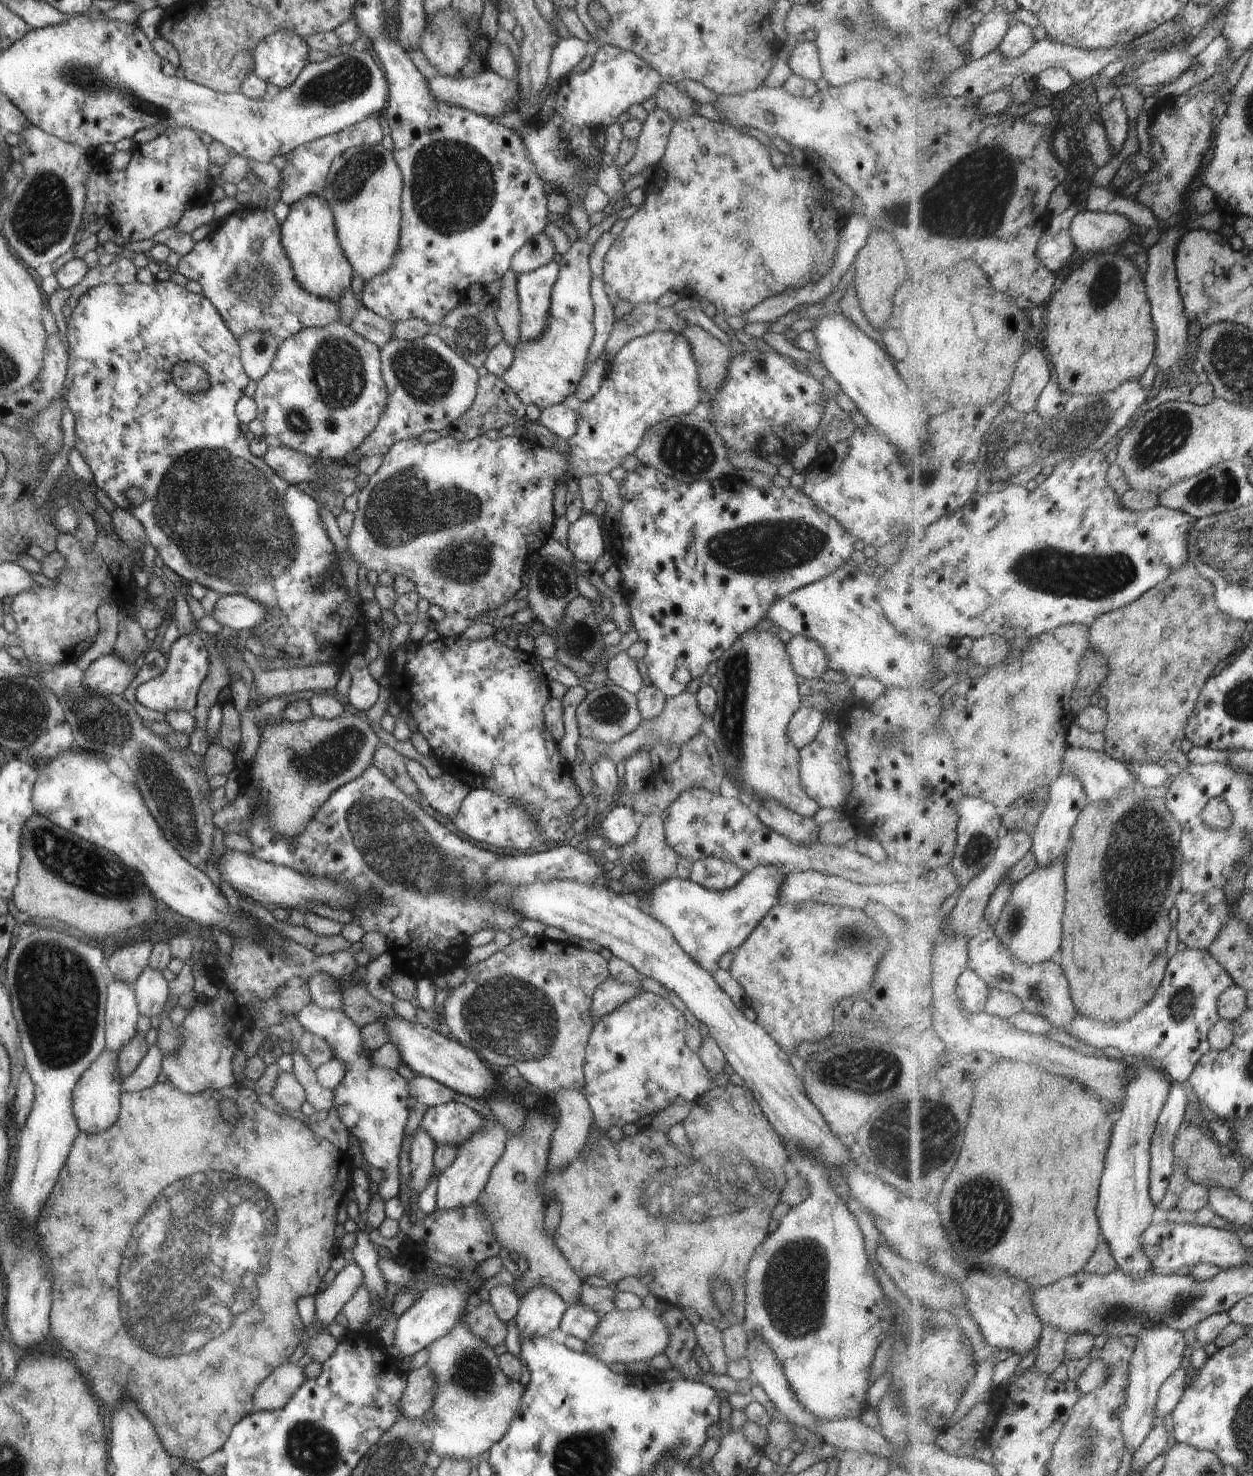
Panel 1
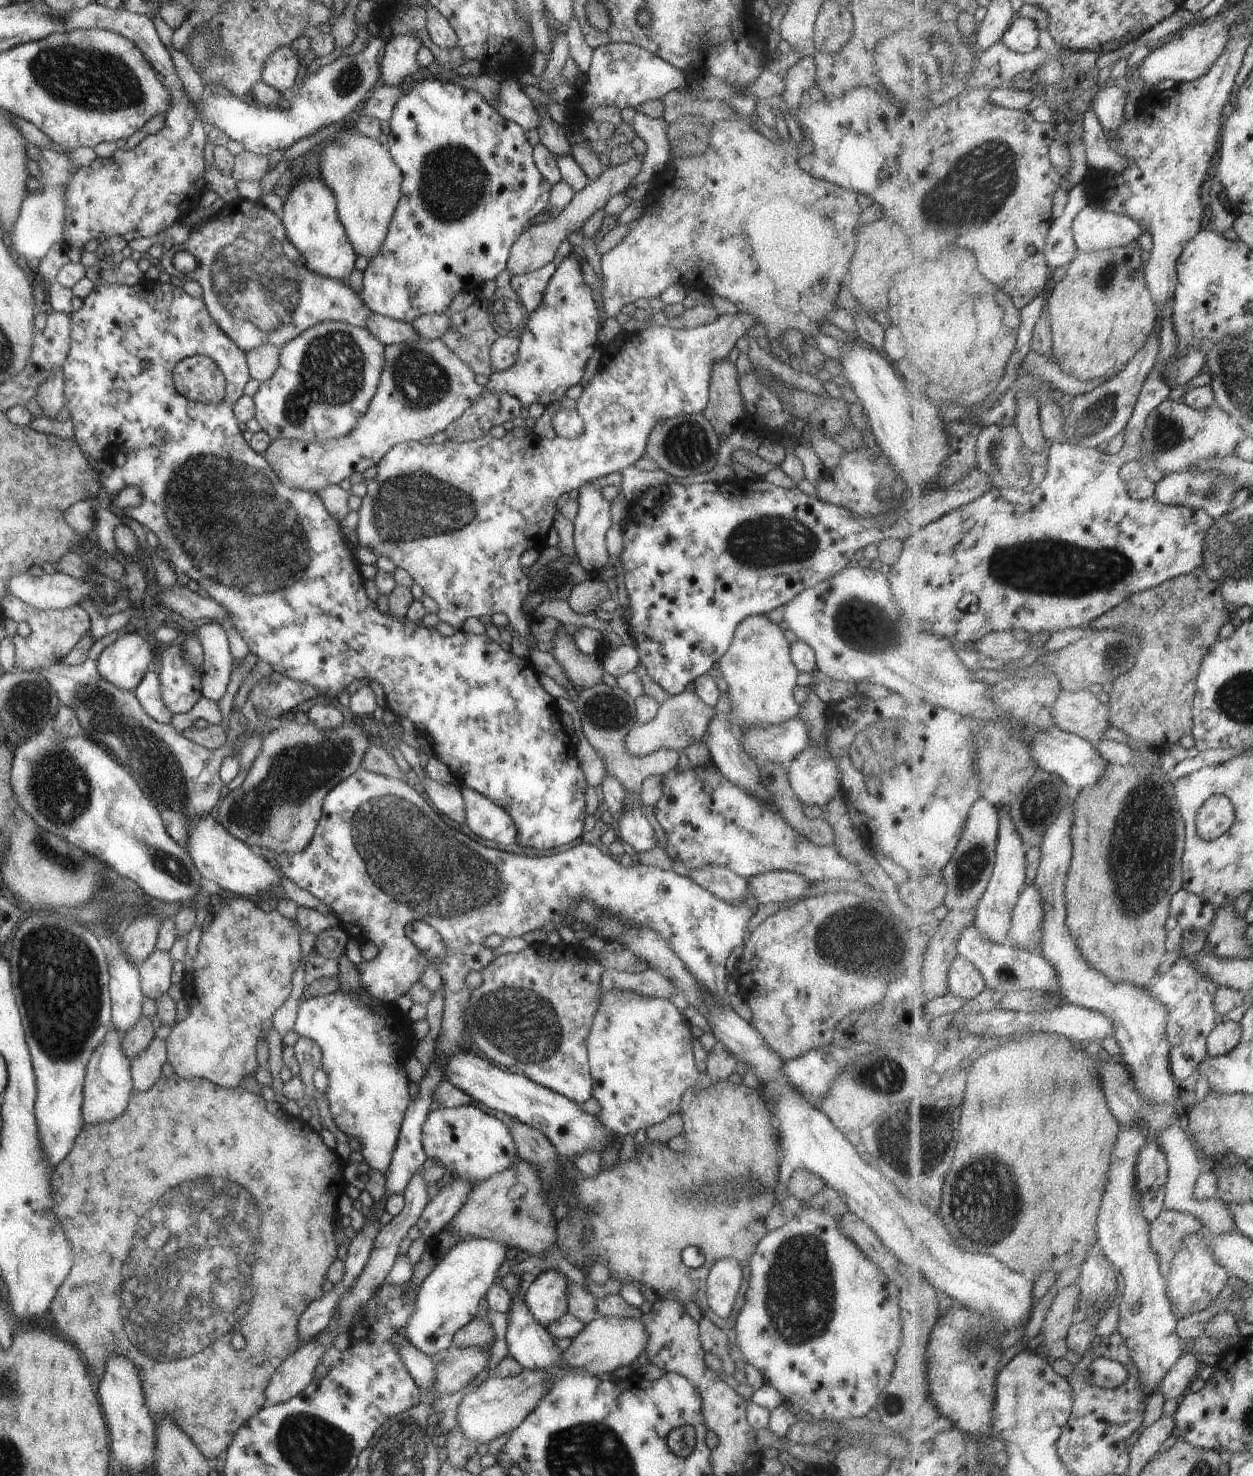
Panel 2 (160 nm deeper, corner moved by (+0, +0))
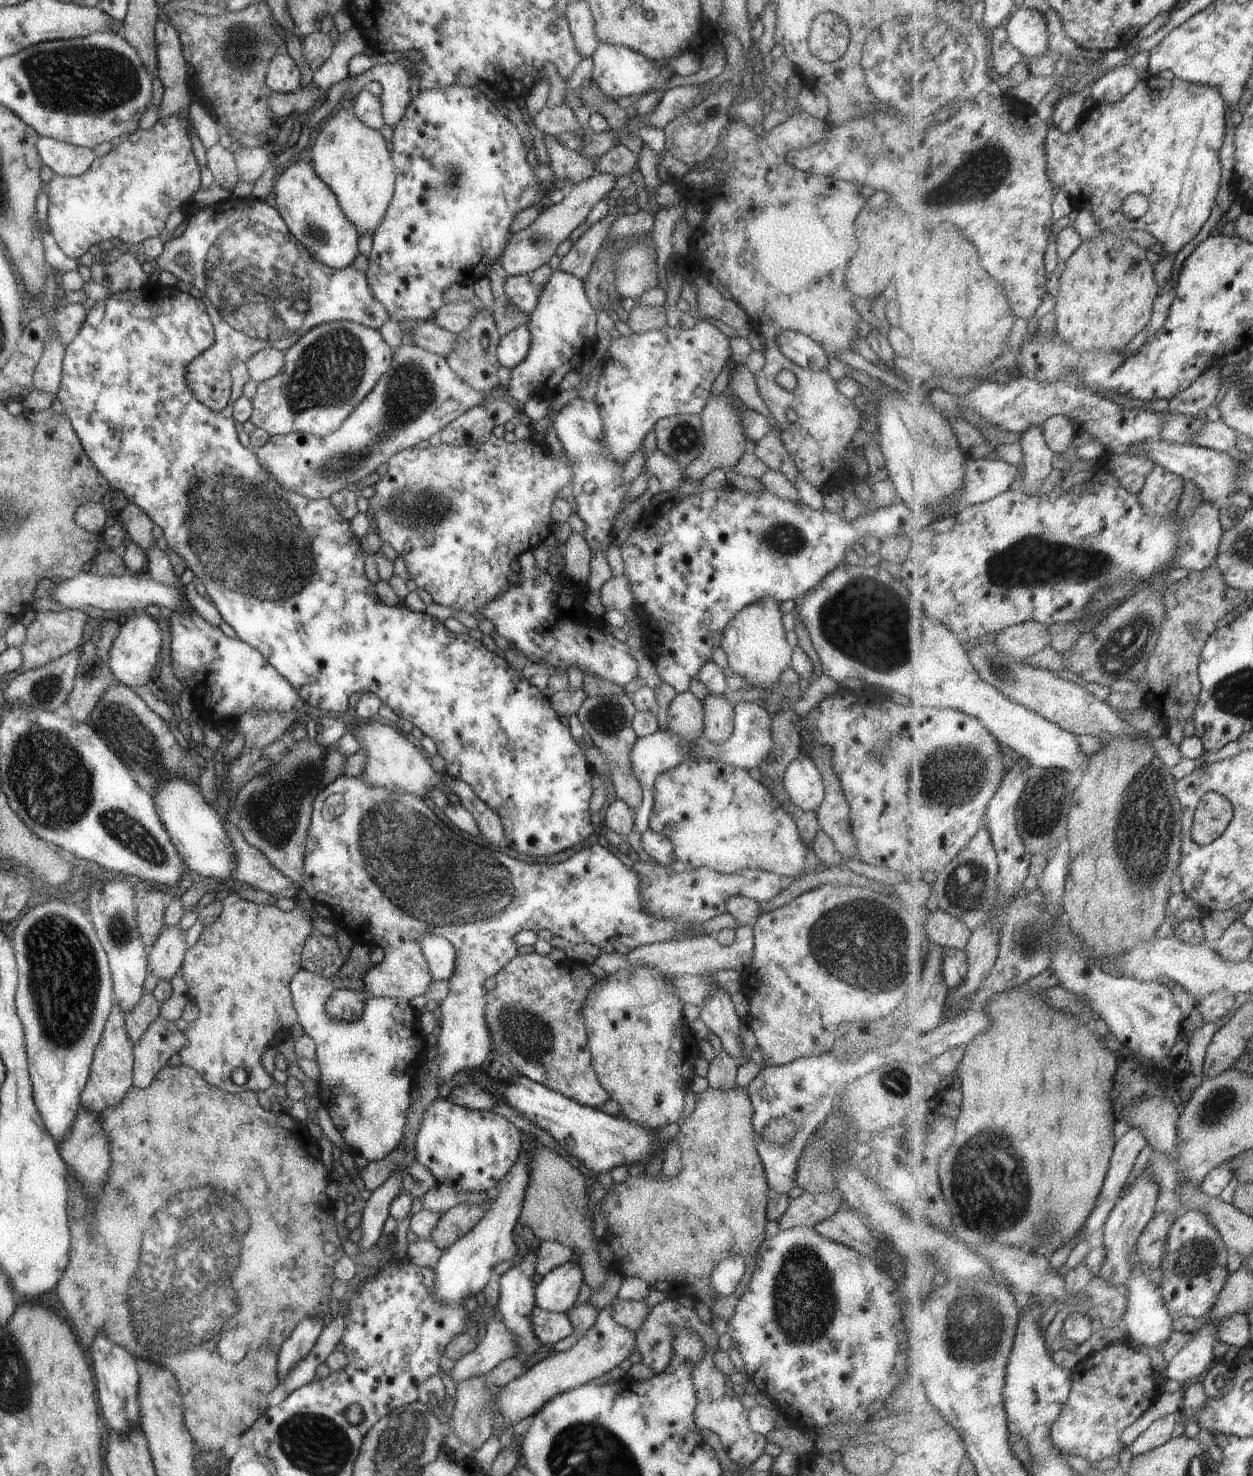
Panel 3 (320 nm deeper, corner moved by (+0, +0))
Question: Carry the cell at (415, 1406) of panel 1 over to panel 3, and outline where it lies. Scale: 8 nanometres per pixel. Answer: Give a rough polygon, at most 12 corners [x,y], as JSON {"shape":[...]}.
{"shape":[[489,1316],[480,1344],[447,1373],[454,1384],[485,1375],[515,1354],[501,1318]]}

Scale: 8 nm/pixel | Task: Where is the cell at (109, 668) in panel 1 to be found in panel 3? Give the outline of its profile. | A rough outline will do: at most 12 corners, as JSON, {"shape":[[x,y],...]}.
{"shape":[[144,611],[120,620],[107,654],[117,683],[155,677],[161,634]]}

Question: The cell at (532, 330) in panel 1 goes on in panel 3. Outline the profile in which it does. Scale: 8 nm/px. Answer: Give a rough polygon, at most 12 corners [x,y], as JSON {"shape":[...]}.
{"shape":[[546,263],[509,275],[509,304],[531,315],[551,274]]}

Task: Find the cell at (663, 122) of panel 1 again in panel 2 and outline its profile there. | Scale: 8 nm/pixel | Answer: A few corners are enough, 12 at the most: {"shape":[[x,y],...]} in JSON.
{"shape":[[643,155],[604,169],[557,216],[511,244],[511,276],[551,262],[558,246],[641,170]]}

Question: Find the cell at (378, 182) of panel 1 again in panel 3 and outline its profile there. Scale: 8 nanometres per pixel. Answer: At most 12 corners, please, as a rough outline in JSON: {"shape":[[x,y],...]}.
{"shape":[[342,103],[311,146],[315,175],[358,236],[395,182],[380,132]]}

